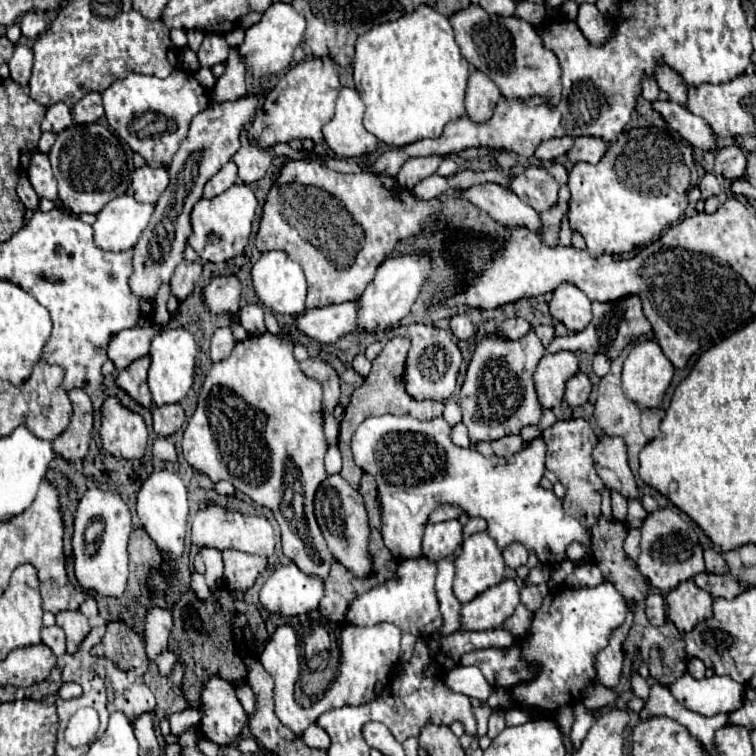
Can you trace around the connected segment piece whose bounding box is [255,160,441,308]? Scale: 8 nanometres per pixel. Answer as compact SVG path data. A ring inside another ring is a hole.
M291 160L283 166L275 186L271 188L267 202L263 206L263 218L257 232L255 246L259 252L283 250L287 252L305 272L307 278L307 308L323 308L329 304L343 304L357 300L365 286L373 280L377 268L383 264L387 254L397 242L415 238L423 232L423 224L441 214L441 200L419 200L411 190L397 184L389 176L361 174L339 174L331 170L323 160L305 162Z

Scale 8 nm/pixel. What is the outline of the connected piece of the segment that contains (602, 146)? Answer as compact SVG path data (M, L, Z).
M577 138L567 152L567 158L571 162L597 164L603 158L607 146L609 146L609 142L603 142L603 140L597 140L597 138Z

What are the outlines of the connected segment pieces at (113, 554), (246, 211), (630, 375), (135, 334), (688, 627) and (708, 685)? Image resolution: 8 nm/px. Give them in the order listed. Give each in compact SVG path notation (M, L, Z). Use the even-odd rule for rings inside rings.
M91 488L83 494L77 506L75 514L75 530L73 530L73 568L75 568L75 578L85 590L95 590L103 596L121 596L127 586L127 540L131 534L132 517L127 504L121 500L119 494L113 492L103 492L99 488ZM99 518L105 522L105 530L101 536L101 544L95 556L85 554L85 526L93 520Z
M235 184L227 192L211 198L211 200L199 200L191 214L193 234L189 236L189 246L195 248L195 252L201 256L203 262L227 262L241 254L249 242L251 226L257 212L257 196L247 184Z
M643 340L637 342L629 356L623 362L623 372L621 372L621 384L623 384L623 392L625 396L629 396L629 400L633 400L637 406L641 408L655 408L661 404L669 382L673 378L673 364L671 360L663 354L661 346L657 344L657 340Z
M147 326L147 328L129 328L129 330L117 332L111 338L109 348L107 348L107 356L115 364L115 368L123 370L133 360L137 360L141 356L147 356L153 332L155 332L153 326Z
M687 580L667 594L667 616L679 632L691 632L699 622L713 616L711 604L711 594L697 588L693 580Z
M683 674L669 686L669 690L679 704L703 716L727 714L743 704L743 686L729 676L695 680L691 674Z

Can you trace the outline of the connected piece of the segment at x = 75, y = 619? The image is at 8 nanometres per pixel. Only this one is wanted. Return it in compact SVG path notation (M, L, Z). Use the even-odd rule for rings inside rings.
M75 610L75 612L59 612L55 618L57 618L55 624L61 626L65 636L67 636L67 652L69 654L77 652L81 640L89 634L89 628L91 628L87 618L79 610Z

